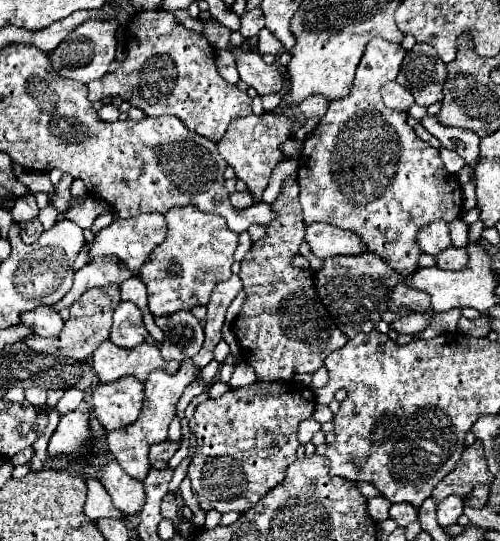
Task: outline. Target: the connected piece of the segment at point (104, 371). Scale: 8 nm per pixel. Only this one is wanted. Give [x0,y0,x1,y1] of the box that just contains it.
[93,341,179,383]

